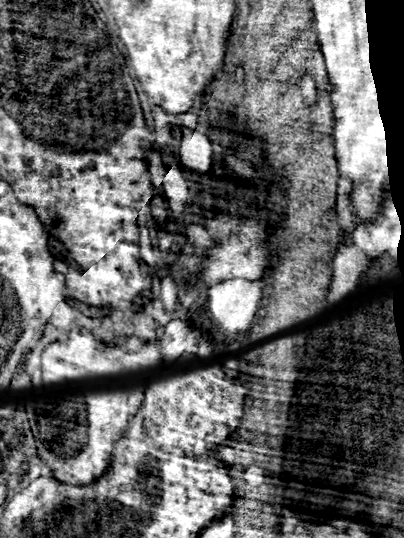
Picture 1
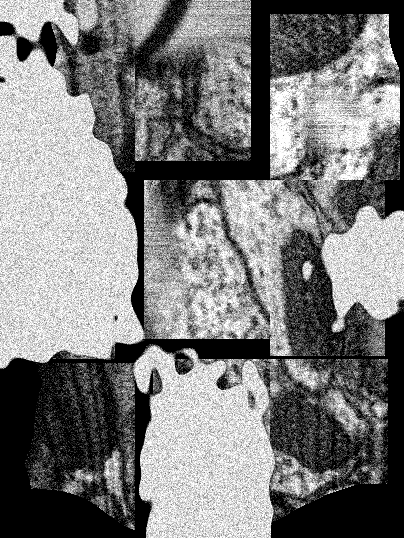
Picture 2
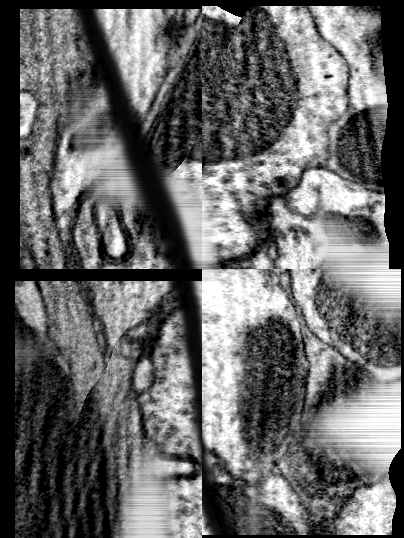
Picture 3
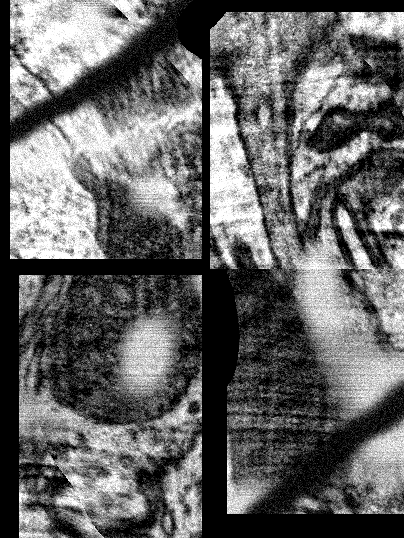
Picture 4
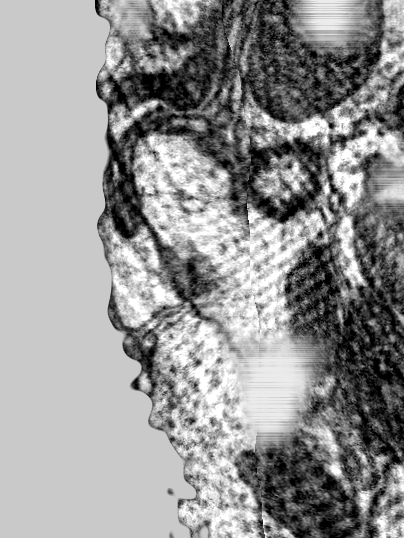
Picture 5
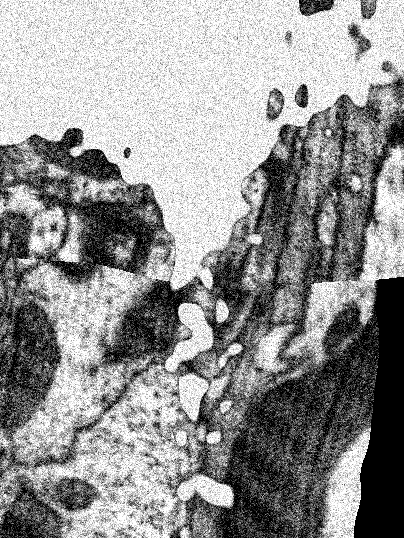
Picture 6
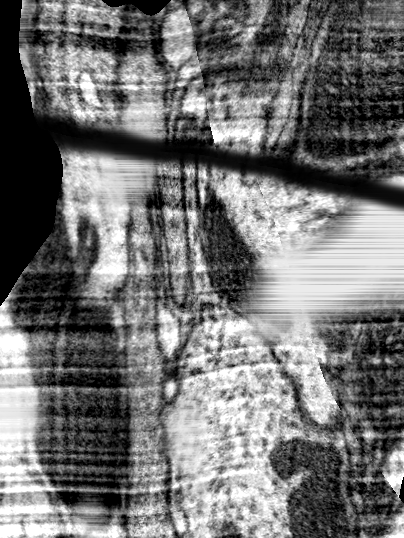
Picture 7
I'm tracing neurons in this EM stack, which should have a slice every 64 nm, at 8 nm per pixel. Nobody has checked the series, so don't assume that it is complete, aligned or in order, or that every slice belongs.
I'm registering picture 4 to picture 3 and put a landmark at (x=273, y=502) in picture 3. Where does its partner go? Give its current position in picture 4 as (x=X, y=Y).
(x=165, y=213)

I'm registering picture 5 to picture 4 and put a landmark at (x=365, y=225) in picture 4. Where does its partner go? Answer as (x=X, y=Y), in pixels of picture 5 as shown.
(x=134, y=180)

